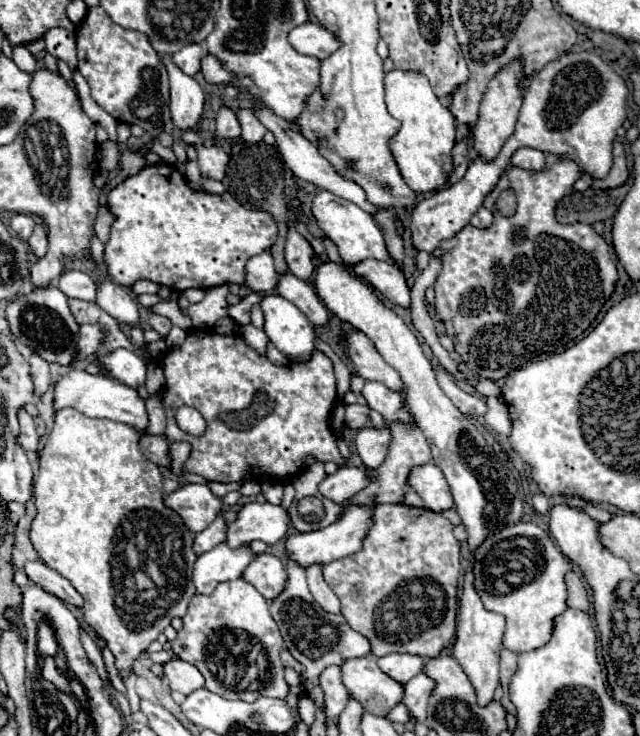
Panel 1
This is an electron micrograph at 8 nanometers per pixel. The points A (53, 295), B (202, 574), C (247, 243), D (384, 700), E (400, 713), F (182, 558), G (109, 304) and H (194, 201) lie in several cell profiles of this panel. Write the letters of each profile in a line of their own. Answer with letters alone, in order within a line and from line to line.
A
B
C H
D
E
F
G

